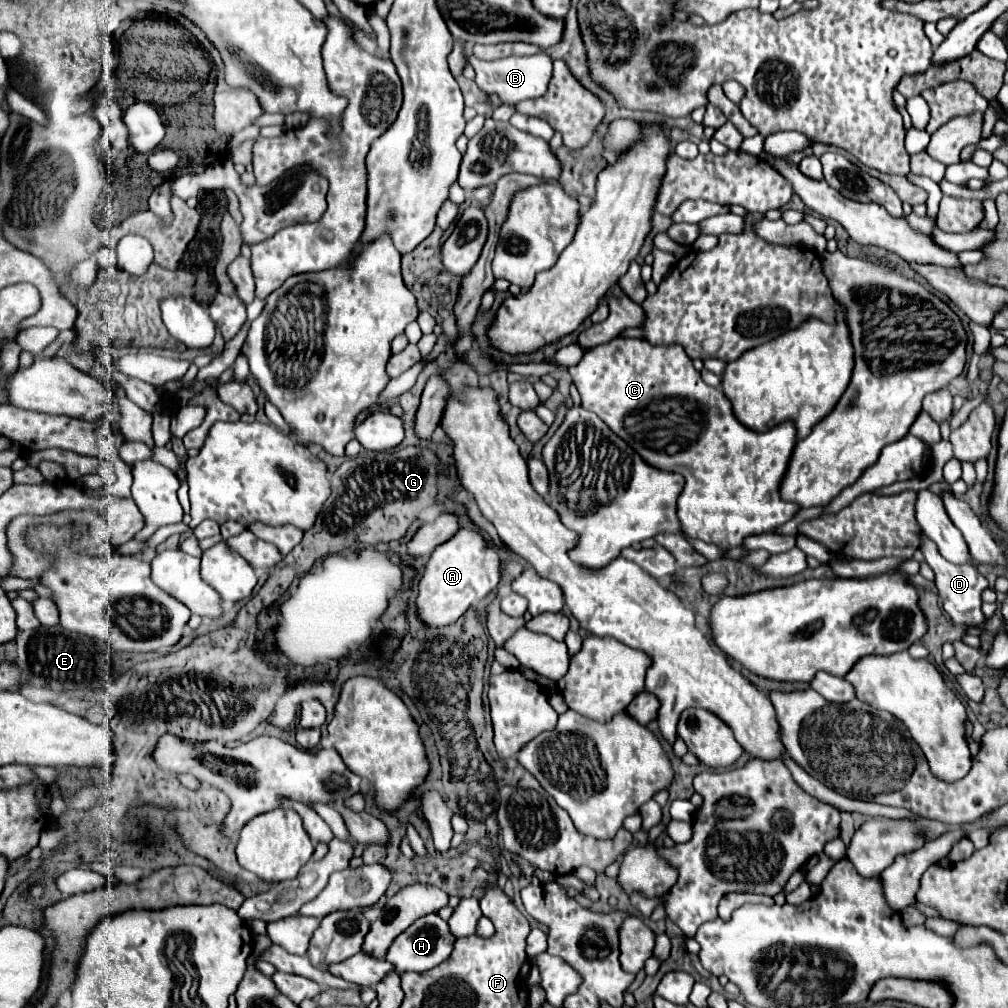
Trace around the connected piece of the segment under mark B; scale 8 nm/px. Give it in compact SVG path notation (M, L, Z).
M538 52L534 56L508 56L492 62L478 60L476 56L470 56L470 62L476 70L474 82L486 96L498 96L502 102L516 106L522 100L538 98L546 92L548 82L550 82L550 72L552 72L552 58L546 56L544 52Z

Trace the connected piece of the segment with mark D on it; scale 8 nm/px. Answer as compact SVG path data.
M920 536L920 552L924 554L926 562L930 564L930 568L934 570L936 578L934 584L938 588L938 596L944 602L944 610L948 612L948 616L952 618L952 622L956 624L980 624L984 622L984 614L980 610L980 594L984 588L988 588L988 580L972 566L972 564L952 564L948 560L944 560L944 556L938 552L938 546L928 538L928 536Z

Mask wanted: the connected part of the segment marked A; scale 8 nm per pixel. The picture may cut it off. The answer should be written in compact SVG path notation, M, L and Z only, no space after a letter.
M458 530L448 542L440 544L424 566L424 574L418 582L416 614L428 628L444 628L454 624L472 600L482 600L490 590L498 586L500 580L500 558L492 546L488 546L480 532Z

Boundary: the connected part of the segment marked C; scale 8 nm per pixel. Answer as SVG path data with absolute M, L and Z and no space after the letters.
M614 338L608 344L588 350L576 366L568 368L568 372L580 392L582 408L592 410L602 418L614 434L642 456L646 464L684 476L686 484L676 500L676 514L680 530L688 538L704 540L728 550L742 546L748 536L774 532L798 512L798 506L782 502L778 496L780 480L796 444L794 424L782 422L762 434L744 428L734 418L730 400L724 392L704 384L700 372L692 366L692 360L680 344L654 346L640 338Z

